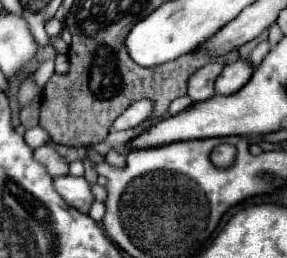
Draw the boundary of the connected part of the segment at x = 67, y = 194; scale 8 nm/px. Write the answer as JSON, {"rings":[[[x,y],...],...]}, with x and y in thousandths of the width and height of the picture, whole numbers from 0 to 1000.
{"rings":[[[230,682],[230,690],[188,690],[188,721],[209,744],[209,760],[265,814],[279,822],[307,822],[321,783],[328,783],[328,752],[314,736],[314,705],[300,690],[258,690],[258,682]]]}

